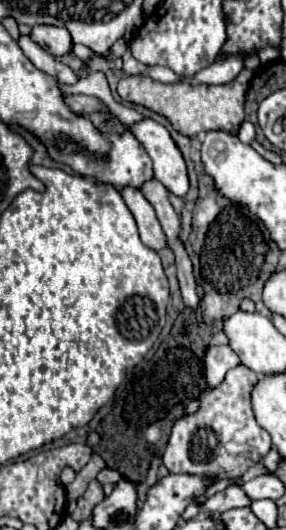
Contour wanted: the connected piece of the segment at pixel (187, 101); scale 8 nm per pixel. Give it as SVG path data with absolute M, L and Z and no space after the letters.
M242 69L234 81L224 85L204 85L204 83L190 85L188 81L176 83L176 85L164 85L164 83L152 81L146 75L126 75L118 83L118 95L122 99L128 99L132 103L138 103L142 107L148 107L164 115L176 131L188 137L198 135L200 131L210 131L210 129L238 133L238 127L244 121L244 93L248 89L252 75L254 75L252 71Z

